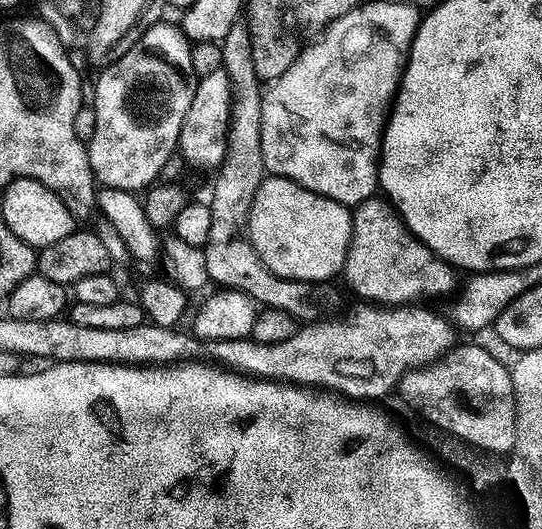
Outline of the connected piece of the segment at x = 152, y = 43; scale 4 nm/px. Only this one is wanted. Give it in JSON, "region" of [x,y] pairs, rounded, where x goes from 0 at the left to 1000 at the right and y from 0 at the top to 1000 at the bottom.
{"region":[[[295,43],[275,51],[268,66],[223,112],[188,132],[175,153],[177,248],[168,267],[159,268],[168,321],[175,325],[177,344],[201,357],[240,357],[264,361],[295,340],[293,325],[308,312],[308,302],[327,289],[334,233],[356,180],[363,147],[352,117],[354,79],[339,70],[328,45]]]}

